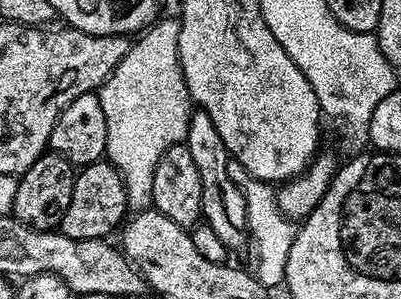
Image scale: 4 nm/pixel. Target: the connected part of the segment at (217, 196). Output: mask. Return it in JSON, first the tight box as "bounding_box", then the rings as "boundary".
{"bounding_box":[183,109,250,252],"boundary":[[[194,109],[183,145],[191,152],[191,157],[195,160],[195,168],[199,168],[199,185],[203,187],[201,216],[204,225],[214,229],[219,235],[219,240],[223,240],[223,244],[231,252],[237,252],[244,246],[246,249],[250,237],[245,197],[241,187],[235,184],[235,180],[227,176],[229,149],[223,144],[223,136],[219,136],[215,123],[211,121],[211,116],[207,116],[205,110]]]}

